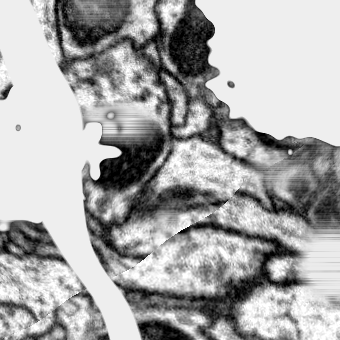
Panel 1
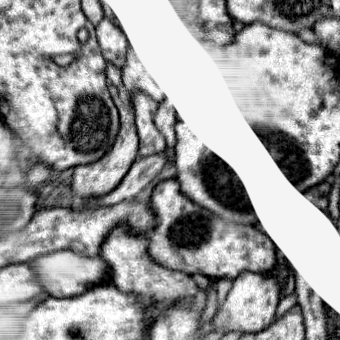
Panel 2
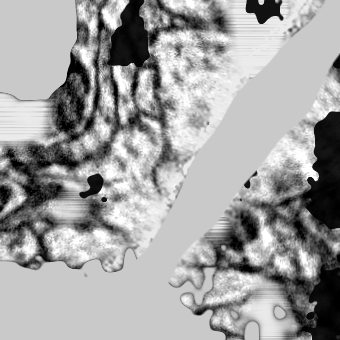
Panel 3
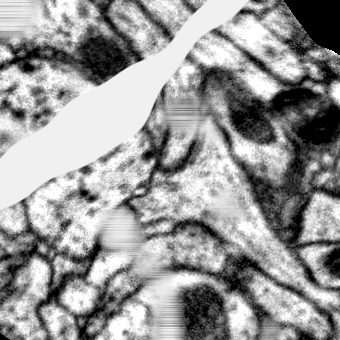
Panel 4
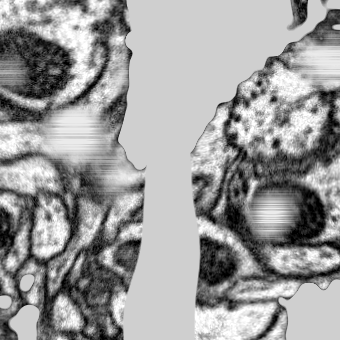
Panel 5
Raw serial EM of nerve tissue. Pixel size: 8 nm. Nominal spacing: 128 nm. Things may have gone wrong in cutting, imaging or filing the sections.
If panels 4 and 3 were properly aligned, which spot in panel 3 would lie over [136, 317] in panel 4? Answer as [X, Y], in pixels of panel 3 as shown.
[84, 31]

